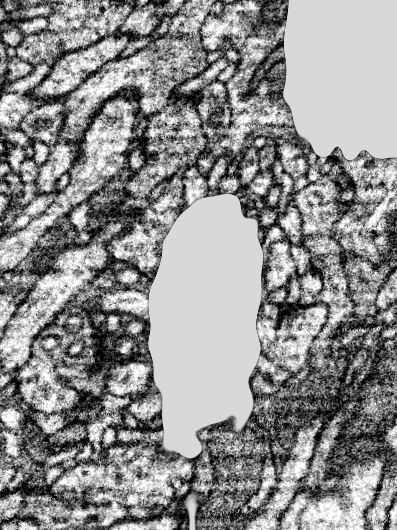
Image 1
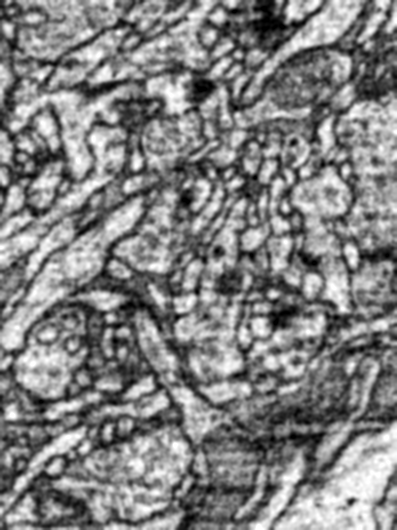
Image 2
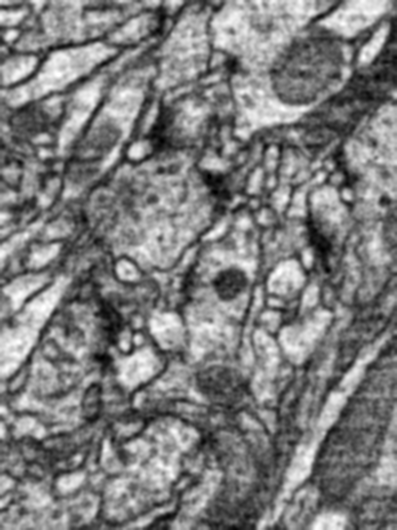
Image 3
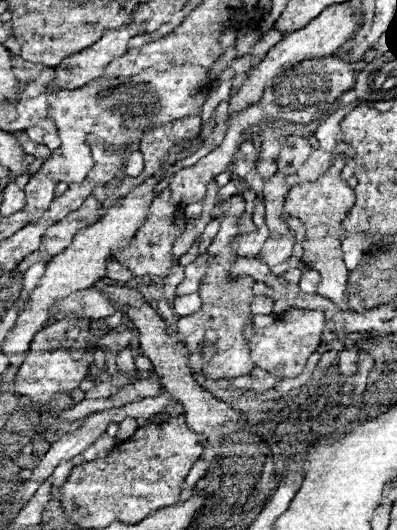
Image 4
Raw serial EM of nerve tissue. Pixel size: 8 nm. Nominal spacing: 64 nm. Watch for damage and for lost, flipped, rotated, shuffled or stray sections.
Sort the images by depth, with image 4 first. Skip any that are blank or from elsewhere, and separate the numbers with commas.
4, 2, 1, 3

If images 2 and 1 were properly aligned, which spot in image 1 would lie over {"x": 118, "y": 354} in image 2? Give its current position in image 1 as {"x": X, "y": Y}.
{"x": 122, "y": 357}

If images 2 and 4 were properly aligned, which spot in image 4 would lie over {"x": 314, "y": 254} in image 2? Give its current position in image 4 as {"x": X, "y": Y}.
{"x": 312, "y": 255}

